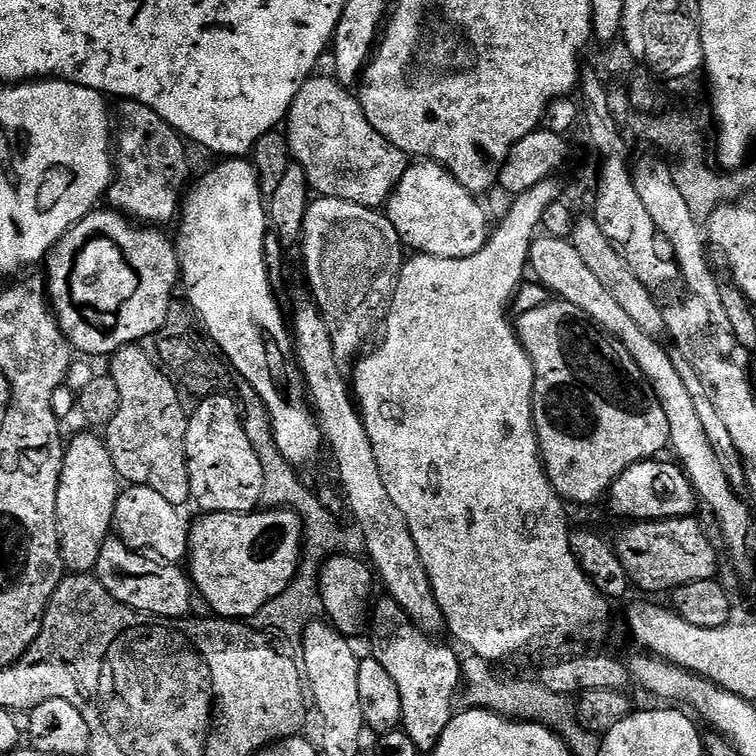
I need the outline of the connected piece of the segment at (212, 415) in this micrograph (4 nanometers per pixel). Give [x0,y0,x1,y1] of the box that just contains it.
[184,395,264,513]

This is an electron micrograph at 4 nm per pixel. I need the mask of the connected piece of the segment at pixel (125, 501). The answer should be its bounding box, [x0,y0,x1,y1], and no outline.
[115,485,189,564]

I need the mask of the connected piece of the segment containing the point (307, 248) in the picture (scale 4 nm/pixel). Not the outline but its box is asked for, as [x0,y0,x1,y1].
[303,196,405,366]

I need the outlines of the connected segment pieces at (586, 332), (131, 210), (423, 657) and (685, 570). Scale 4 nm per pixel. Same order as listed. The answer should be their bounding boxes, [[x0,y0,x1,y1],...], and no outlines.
[[514,298,670,504],[106,100,190,226],[370,598,462,754],[614,516,717,593]]

